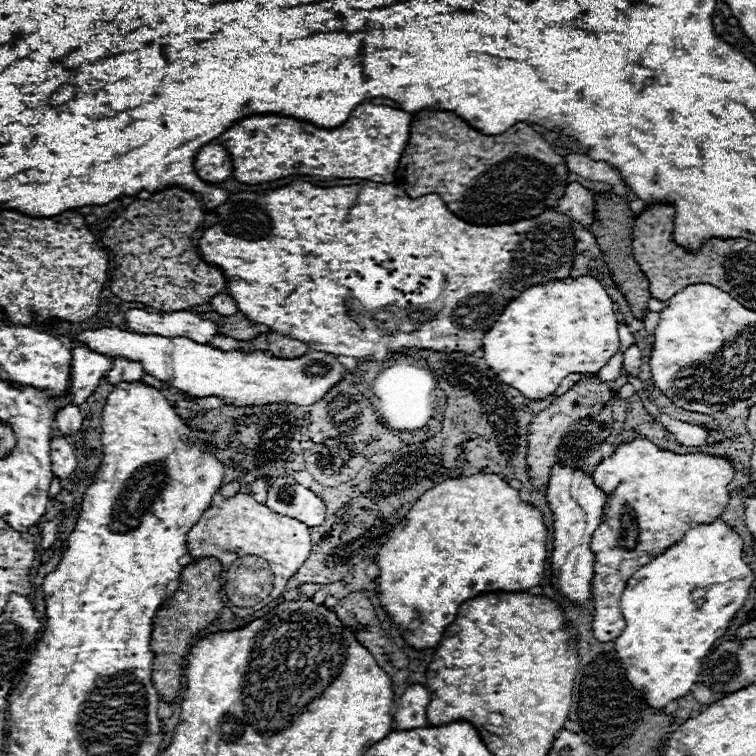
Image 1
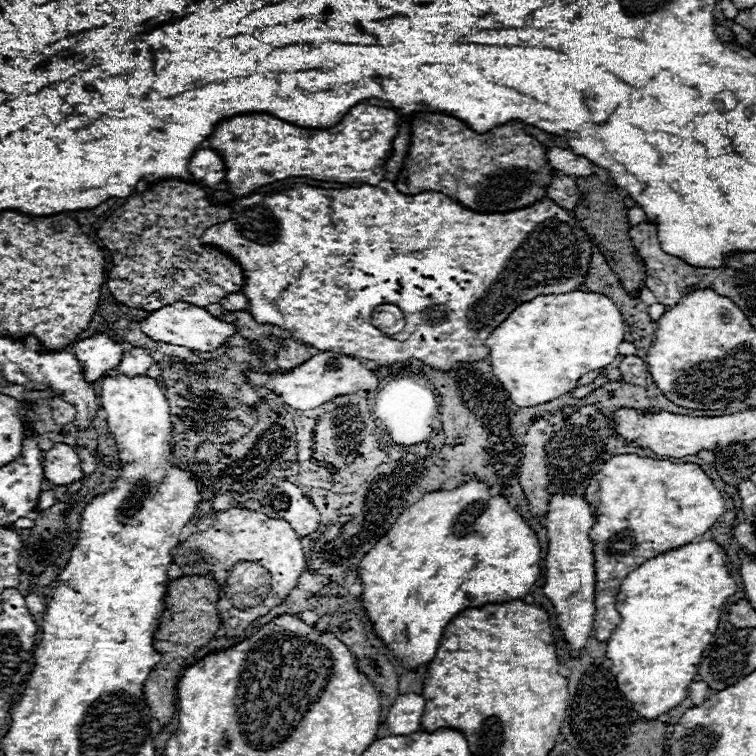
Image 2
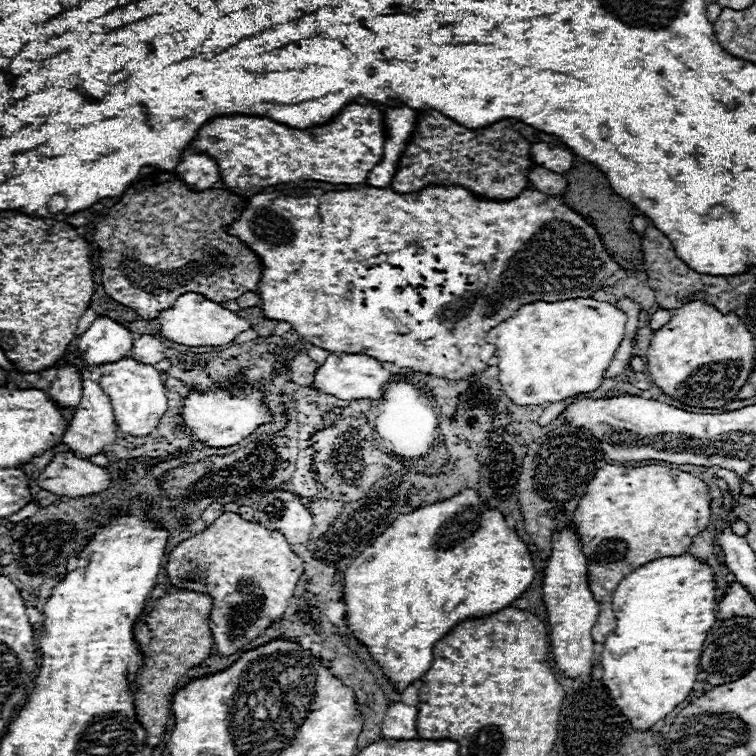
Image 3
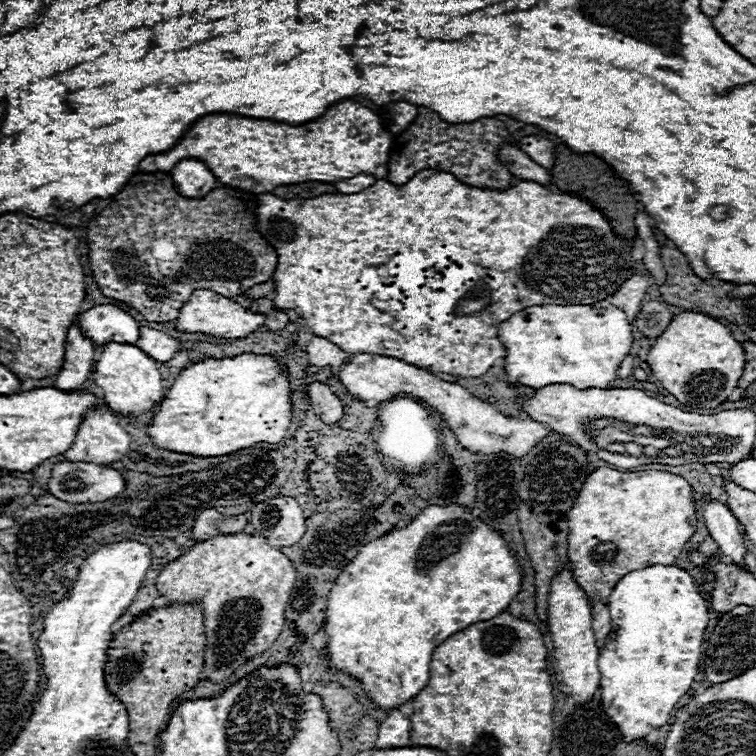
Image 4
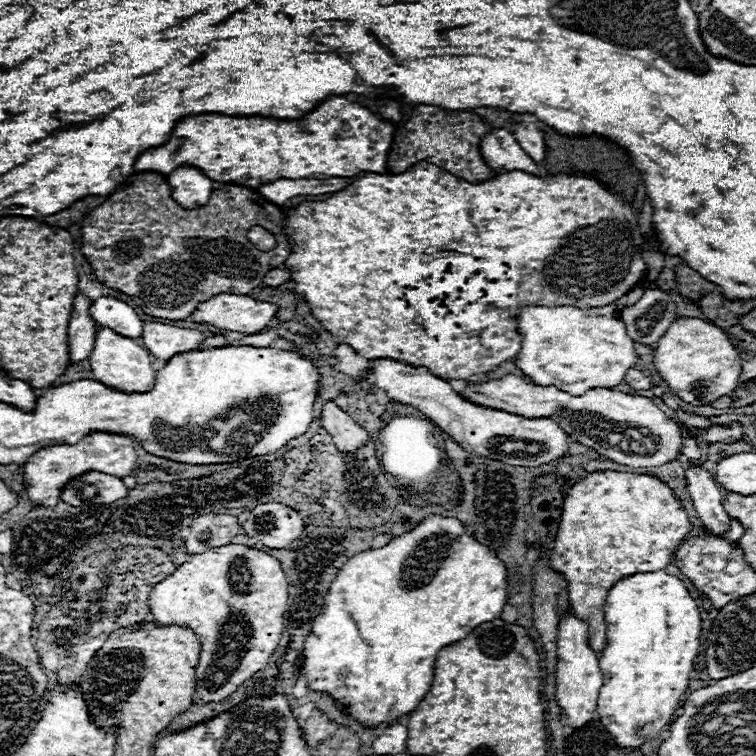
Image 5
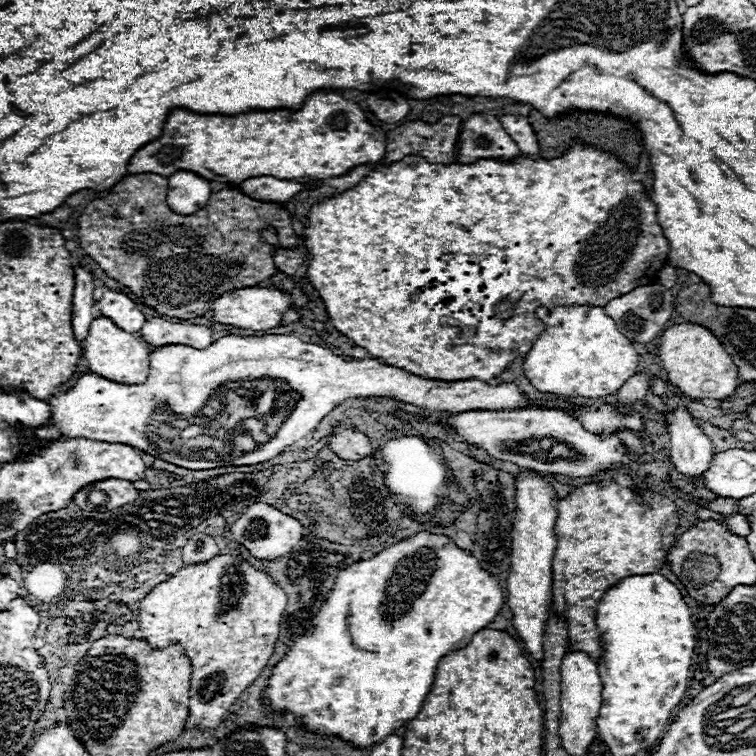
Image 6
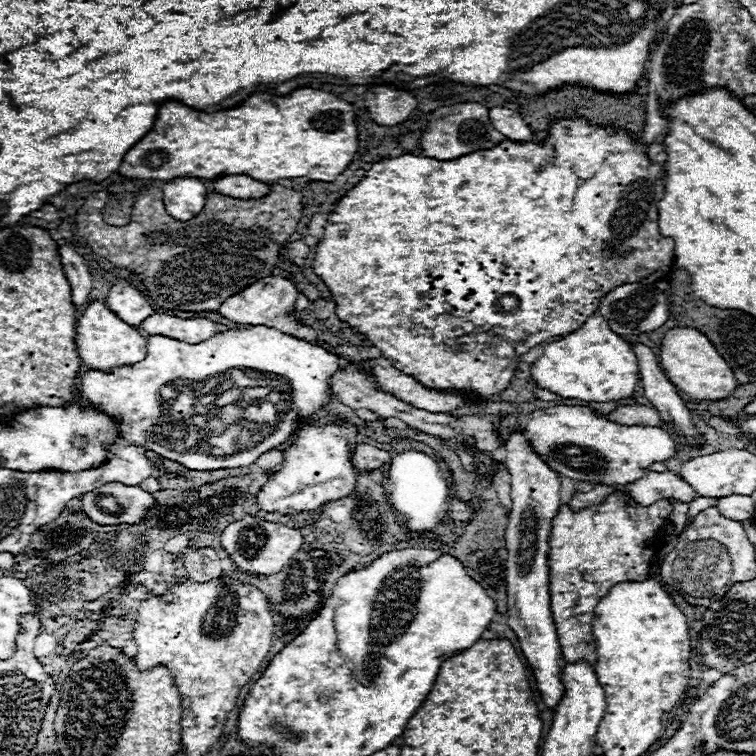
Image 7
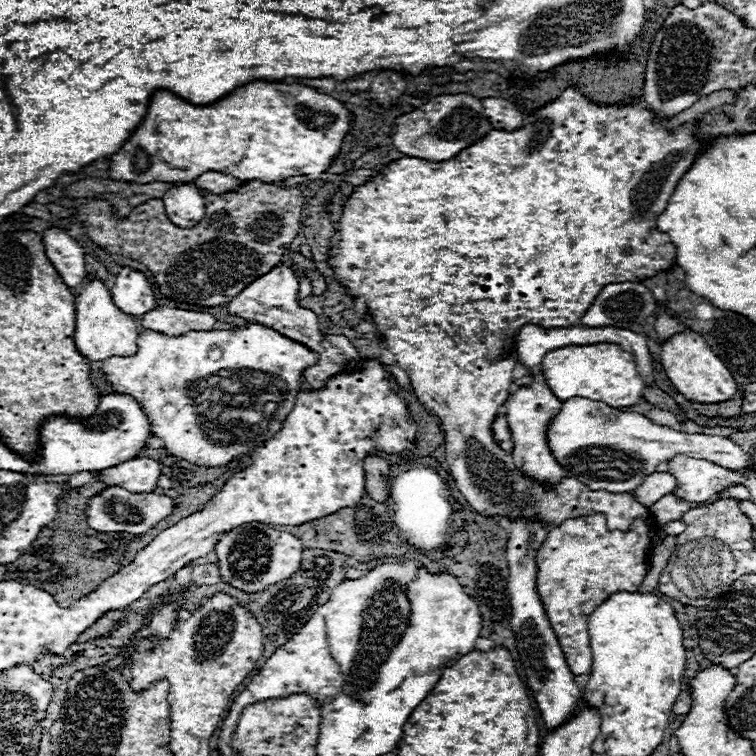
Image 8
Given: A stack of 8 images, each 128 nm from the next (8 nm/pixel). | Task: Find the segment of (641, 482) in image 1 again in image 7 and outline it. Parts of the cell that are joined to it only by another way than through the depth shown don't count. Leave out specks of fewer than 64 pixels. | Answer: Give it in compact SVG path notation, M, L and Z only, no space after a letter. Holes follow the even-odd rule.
M616 494L608 496L602 504L592 506L592 508L586 508L586 510L580 510L580 512L572 512L572 510L568 508L568 504L564 504L564 506L560 508L560 514L552 520L550 550L548 550L548 552L550 552L550 554L548 554L548 574L550 574L550 610L552 610L552 616L554 616L558 640L560 640L560 646L562 646L562 656L564 656L564 660L566 660L568 664L574 664L574 662L584 660L584 662L588 662L590 666L594 666L594 662L596 662L596 646L594 646L594 640L592 640L592 622L590 622L590 620L592 620L592 614L594 614L594 608L596 608L596 604L610 592L610 588L616 586L618 582L642 582L642 580L648 578L648 568L650 568L652 558L654 558L656 550L658 550L658 540L660 540L660 538L658 538L658 530L660 530L660 526L664 524L664 518L668 518L668 514L670 514L670 502L668 502L668 500L658 500L658 502L652 504L652 506L640 506L640 504L636 504L636 506L632 506L632 508L626 508L624 498L622 498L622 496L616 496Z

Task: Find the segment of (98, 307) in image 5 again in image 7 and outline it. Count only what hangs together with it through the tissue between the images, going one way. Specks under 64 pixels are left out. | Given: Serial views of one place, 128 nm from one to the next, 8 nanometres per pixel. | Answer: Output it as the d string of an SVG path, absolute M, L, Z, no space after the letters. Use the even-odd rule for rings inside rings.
M120 280L116 286L110 288L106 304L110 310L120 314L120 318L130 326L138 326L140 322L144 322L144 318L148 318L154 312L146 296L134 284L124 280Z

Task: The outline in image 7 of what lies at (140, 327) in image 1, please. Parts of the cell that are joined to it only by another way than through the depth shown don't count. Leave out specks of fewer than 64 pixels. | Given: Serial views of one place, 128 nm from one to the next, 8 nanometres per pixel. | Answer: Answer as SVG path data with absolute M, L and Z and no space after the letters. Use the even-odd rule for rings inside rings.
M268 276L260 282L254 282L252 286L248 286L246 290L242 290L240 294L234 294L232 298L228 298L220 308L218 312L232 320L232 322L238 322L238 324L264 324L264 326L270 326L270 328L276 328L284 334L290 334L294 338L300 338L300 340L308 340L308 342L314 342L318 346L324 346L326 350L330 350L326 346L326 342L320 342L318 336L316 336L316 330L312 326L306 326L302 324L300 320L296 320L296 312L294 312L294 302L296 302L296 296L298 296L298 288L292 280L284 278L284 276Z

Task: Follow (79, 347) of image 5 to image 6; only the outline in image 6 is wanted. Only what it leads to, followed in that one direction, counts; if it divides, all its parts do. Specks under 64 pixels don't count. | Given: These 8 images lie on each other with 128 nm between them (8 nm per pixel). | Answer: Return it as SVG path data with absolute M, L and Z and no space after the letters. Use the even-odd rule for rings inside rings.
M76 266L74 268L74 302L72 302L72 330L78 342L82 342L88 334L88 326L94 320L92 316L92 306L94 306L94 286L92 286L92 276Z

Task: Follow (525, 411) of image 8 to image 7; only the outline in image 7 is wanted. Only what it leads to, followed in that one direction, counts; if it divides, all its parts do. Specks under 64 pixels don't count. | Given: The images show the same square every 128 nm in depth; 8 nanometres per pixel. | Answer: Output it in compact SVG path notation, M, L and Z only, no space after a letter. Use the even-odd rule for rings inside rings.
M512 432L506 442L506 458L512 486L512 510L506 528L506 584L508 584L508 626L514 630L520 642L520 650L532 668L536 686L540 690L542 702L556 710L562 700L562 668L564 658L558 644L556 626L550 612L550 590L548 590L548 536L552 530L552 520L556 518L560 502L560 474L554 472L530 446L524 434Z

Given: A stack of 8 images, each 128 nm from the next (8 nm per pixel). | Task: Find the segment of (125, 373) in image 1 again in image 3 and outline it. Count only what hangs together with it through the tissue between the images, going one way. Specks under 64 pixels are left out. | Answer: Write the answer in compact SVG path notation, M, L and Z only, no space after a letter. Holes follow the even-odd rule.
M142 334L134 340L130 356L144 364L158 364L160 360L166 358L166 346L162 344L162 340L158 336Z

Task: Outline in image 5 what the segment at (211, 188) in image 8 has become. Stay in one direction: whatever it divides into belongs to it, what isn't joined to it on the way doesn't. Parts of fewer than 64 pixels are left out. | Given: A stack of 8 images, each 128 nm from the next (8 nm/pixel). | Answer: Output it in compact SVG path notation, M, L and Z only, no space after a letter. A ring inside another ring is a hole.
M328 178L328 180L276 180L262 184L258 190L260 196L268 198L272 204L286 204L286 200L298 196L298 194L326 194L326 192L338 192L344 190L350 184L350 178Z

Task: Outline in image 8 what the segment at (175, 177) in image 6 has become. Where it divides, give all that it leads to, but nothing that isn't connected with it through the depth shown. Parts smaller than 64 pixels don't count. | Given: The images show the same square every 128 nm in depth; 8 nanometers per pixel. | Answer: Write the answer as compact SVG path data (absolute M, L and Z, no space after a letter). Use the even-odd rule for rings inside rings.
M182 184L170 188L164 198L166 216L180 228L192 228L204 218L204 196L194 184Z

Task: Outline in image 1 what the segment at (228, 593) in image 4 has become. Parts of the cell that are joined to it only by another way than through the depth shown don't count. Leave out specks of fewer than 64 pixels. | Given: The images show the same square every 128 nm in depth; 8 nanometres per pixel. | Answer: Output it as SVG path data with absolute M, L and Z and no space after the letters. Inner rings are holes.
M236 494L228 500L224 500L216 508L208 508L202 518L192 526L188 532L188 554L194 560L200 558L216 558L222 568L228 568L236 558L240 556L260 556L264 558L274 574L274 590L270 594L272 600L276 600L288 580L298 572L298 568L306 562L312 542L310 542L310 528L294 518L280 516L266 508L264 504L258 504L248 494Z

